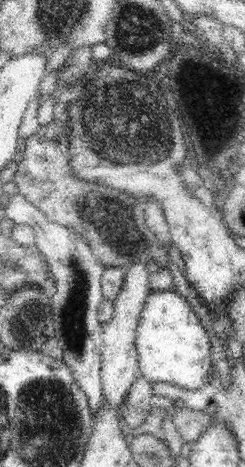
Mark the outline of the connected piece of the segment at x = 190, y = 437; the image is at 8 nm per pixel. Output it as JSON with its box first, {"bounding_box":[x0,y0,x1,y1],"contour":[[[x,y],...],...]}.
{"bounding_box":[172,407,214,445],"contour":[[[183,407],[172,416],[172,422],[188,445],[193,445],[199,437],[213,425],[214,414]]]}

